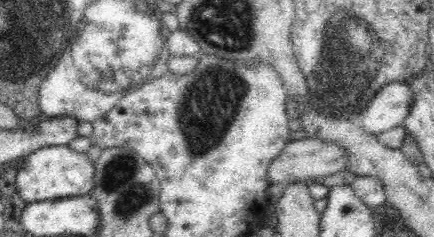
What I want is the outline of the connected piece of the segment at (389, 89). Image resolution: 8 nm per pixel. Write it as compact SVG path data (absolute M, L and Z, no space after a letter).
M400 82L385 84L379 93L361 110L359 124L370 134L391 130L402 124L413 104L410 88Z

